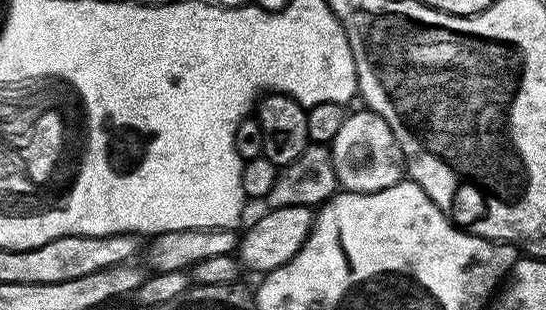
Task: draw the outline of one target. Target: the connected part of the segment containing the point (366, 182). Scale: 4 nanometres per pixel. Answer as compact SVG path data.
M372 112L350 113L344 119L344 127L330 145L332 163L336 167L336 179L339 186L347 193L371 193L384 191L404 177L404 162L400 143L392 135L392 127Z

